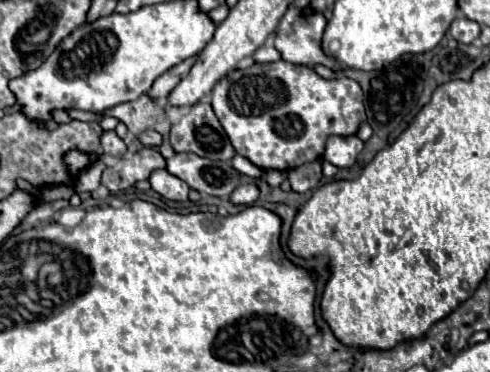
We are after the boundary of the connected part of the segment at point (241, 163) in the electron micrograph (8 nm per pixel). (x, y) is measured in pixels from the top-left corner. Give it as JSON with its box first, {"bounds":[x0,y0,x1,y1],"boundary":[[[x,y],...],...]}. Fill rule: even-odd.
{"bounds":[231,156,263,178],"boundary":[[[235,156],[231,160],[231,164],[241,176],[247,176],[247,178],[261,178],[261,174],[263,174],[263,170],[257,170],[257,166],[253,166],[247,158],[241,158],[241,156]]]}

